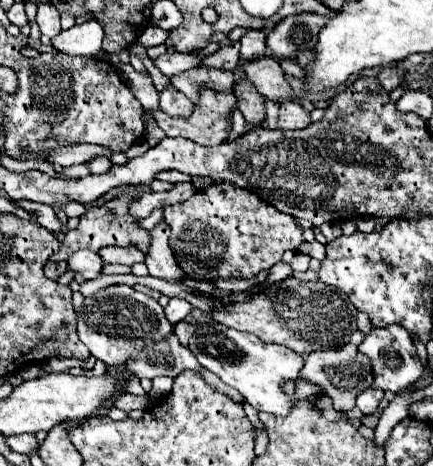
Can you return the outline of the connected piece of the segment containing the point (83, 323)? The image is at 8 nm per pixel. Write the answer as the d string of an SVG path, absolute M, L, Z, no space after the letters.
M129 286L103 288L93 296L87 296L83 306L77 310L79 340L89 348L91 356L107 366L121 366L135 352L141 352L145 346L153 346L153 342L165 338L169 332L173 332L173 326L165 320L159 302Z

